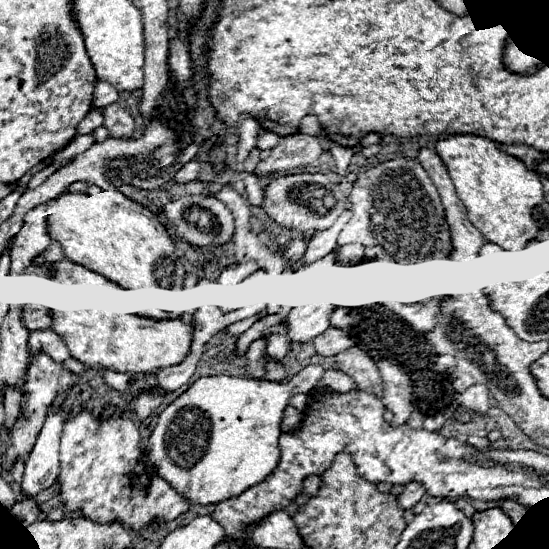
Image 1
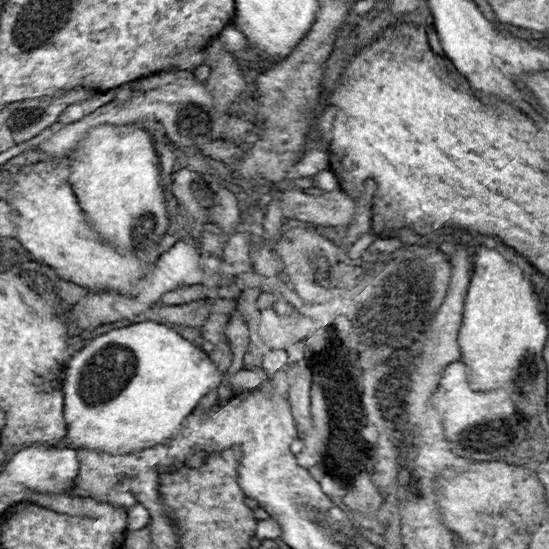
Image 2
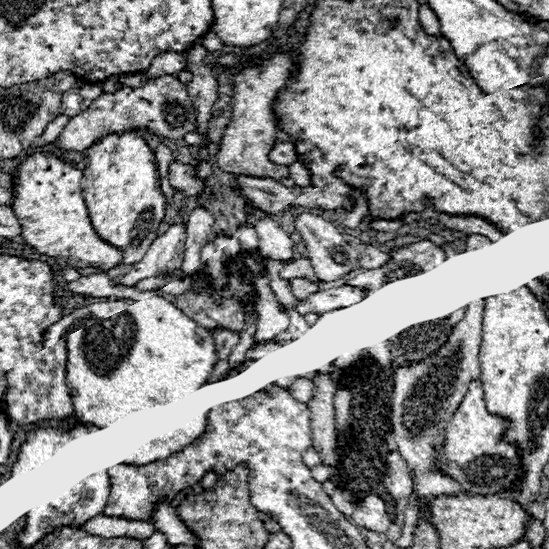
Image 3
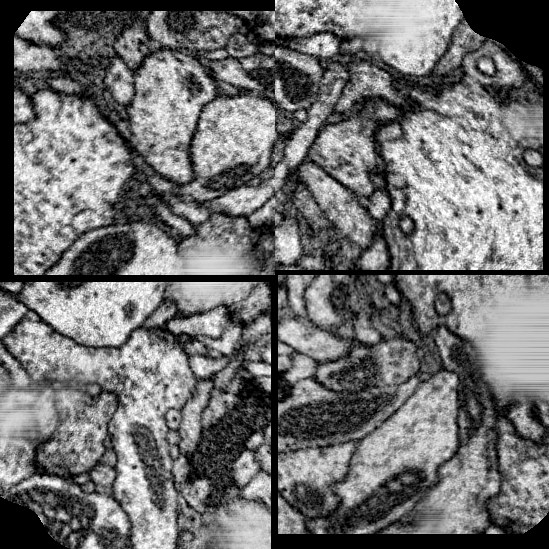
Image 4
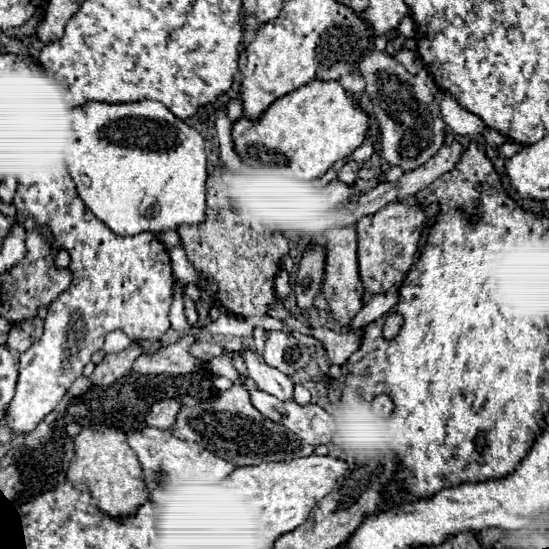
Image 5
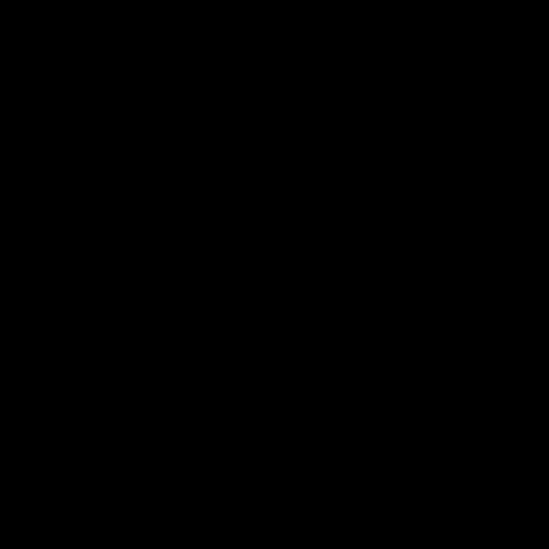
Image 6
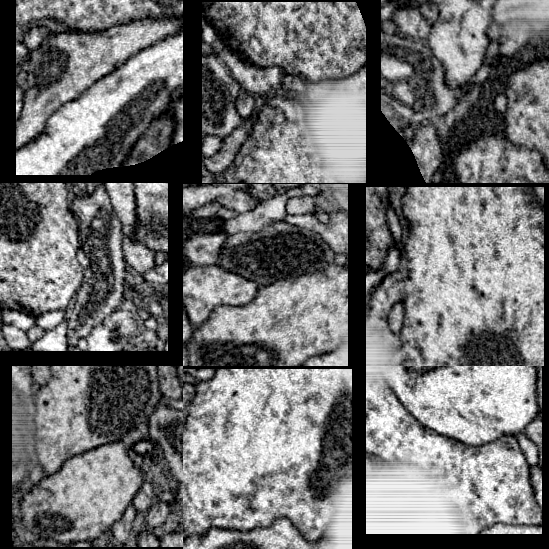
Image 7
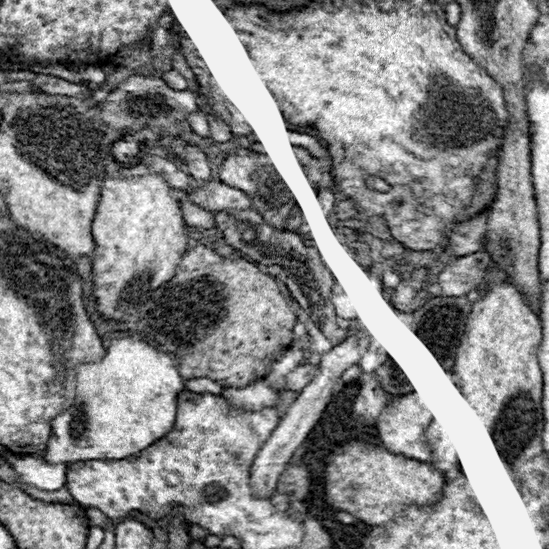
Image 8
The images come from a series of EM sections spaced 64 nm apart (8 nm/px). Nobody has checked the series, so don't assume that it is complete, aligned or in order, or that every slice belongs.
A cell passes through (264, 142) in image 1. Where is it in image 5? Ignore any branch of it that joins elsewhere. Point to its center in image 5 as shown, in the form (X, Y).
(379, 306)

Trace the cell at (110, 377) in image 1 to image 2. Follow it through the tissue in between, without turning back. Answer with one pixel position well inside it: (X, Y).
(70, 293)

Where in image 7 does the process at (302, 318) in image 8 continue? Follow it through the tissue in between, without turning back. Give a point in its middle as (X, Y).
(54, 341)

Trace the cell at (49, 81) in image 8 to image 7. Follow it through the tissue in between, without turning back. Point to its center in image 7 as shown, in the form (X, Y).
(168, 383)

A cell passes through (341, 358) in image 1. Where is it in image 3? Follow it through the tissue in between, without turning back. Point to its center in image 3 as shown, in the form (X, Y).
(321, 408)

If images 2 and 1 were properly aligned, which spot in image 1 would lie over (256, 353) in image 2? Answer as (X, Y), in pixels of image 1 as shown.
(305, 348)

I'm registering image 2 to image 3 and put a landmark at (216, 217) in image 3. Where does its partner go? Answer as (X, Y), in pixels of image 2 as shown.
(232, 234)

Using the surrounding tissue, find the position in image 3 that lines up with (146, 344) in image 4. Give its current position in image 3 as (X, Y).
(235, 406)

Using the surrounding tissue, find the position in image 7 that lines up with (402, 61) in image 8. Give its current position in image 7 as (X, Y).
(510, 276)

